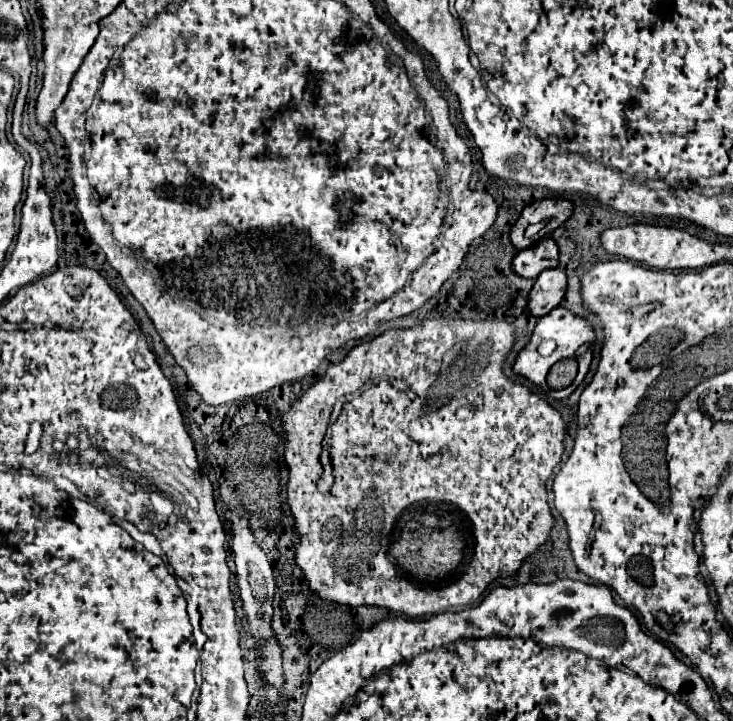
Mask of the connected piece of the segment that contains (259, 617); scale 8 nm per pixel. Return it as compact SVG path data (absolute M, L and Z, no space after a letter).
M232 514L232 552L236 562L236 576L238 576L238 594L244 602L244 612L248 616L250 634L254 638L258 636L272 636L272 594L274 594L274 576L272 576L272 564L268 562L264 550L254 542L254 532L250 528L250 522L238 514Z

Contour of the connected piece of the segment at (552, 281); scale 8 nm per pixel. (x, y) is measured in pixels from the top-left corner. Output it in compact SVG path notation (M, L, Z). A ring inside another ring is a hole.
M552 268L552 270L544 270L536 282L534 288L530 292L530 314L532 316L546 316L552 308L556 308L566 292L566 274L560 268Z

